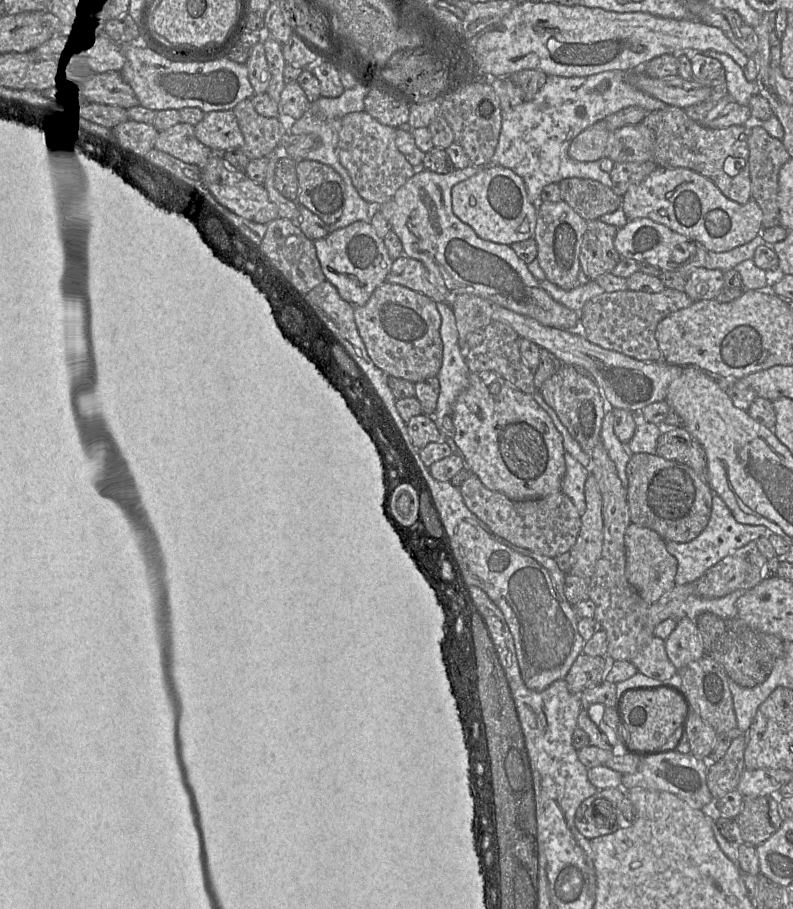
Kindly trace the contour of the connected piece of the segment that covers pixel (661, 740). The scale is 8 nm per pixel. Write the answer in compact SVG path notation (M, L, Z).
M664 686L653 690L633 690L623 693L622 711L627 726L627 741L634 749L661 749L686 716L683 700L675 692Z

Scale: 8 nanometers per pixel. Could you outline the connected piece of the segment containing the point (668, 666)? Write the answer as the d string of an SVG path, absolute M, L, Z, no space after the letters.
M654 636L651 641L631 659L631 662L637 668L638 672L662 682L670 682L664 686L677 685L675 680L678 670L666 654L665 641L663 639Z

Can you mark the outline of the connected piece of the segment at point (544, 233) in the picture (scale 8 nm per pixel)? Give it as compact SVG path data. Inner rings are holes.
M564 200L539 202L534 239L537 243L537 260L546 275L546 280L562 288L572 290L579 284L580 250L587 221L576 213Z

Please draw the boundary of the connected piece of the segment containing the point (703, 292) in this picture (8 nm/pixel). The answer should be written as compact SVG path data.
M719 269L692 270L684 292L694 301L712 300L724 288L724 272Z

